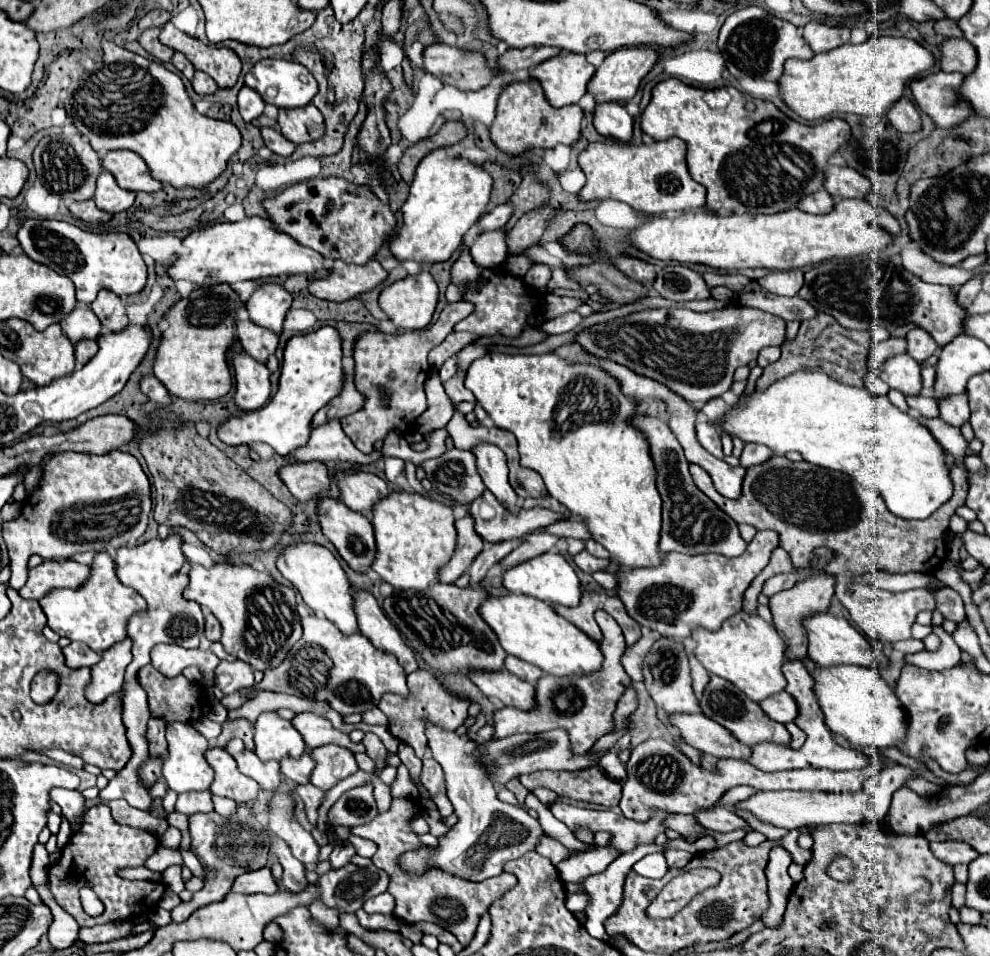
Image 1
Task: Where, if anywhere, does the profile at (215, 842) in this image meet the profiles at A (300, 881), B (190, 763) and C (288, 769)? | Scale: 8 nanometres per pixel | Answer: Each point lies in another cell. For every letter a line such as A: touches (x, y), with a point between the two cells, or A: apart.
A: touches (271, 842)
B: apart
C: apart

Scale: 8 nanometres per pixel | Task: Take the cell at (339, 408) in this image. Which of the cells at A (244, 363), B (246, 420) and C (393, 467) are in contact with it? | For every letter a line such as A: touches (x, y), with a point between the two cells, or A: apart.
A: apart
B: touches (329, 401)
C: apart

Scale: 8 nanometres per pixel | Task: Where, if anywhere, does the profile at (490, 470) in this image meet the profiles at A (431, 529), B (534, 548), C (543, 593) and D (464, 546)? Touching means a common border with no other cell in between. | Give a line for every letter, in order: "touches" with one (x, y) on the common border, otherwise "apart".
A: apart
B: apart
C: apart
D: apart

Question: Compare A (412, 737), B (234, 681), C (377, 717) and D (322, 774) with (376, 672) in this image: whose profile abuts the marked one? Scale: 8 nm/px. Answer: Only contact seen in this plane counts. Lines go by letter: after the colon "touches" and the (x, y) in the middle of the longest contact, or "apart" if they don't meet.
A: touches (396, 693)
B: touches (246, 687)
C: touches (369, 709)
D: apart

